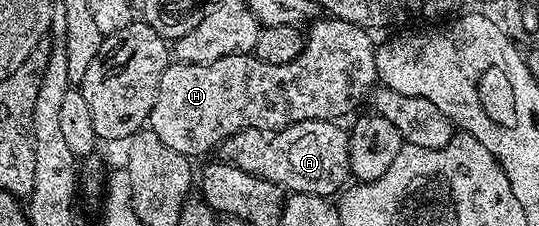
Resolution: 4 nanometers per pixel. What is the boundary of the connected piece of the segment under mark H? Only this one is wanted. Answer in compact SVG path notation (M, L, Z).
M323 16L310 23L309 29L305 34L306 42L303 51L289 64L265 64L260 58L255 57L254 53L225 56L221 60L213 60L204 66L201 64L172 61L165 68L165 72L161 72L161 84L157 84L157 100L153 100L149 128L153 132L157 132L157 136L161 141L169 148L173 148L173 152L181 152L185 157L195 160L198 159L198 154L207 154L211 149L212 153L216 148L223 145L224 140L231 138L234 134L242 130L280 130L281 128L292 126L305 120L321 120L322 122L343 120L343 117L350 110L356 109L355 111L358 111L360 109L358 106L362 102L365 102L365 99L372 93L373 87L377 82L377 75L375 73L375 51L377 46L374 41L371 43L371 38L367 34L370 33L364 27L355 26L352 22L346 22L340 18Z

